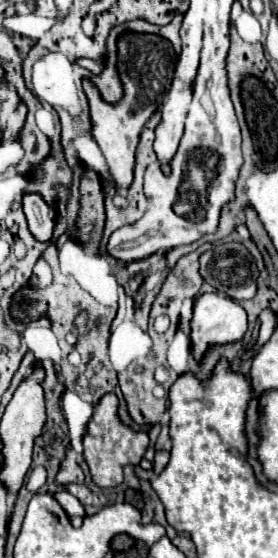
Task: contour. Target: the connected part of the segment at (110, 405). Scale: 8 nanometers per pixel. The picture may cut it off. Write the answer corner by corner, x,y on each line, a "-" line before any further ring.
106,393
100,401
94,403
94,413
88,421
88,429
86,435
82,439
84,445
84,461
88,463
90,475
92,475
92,483
98,487
116,487
122,483
122,467
126,463
138,465
140,459
144,457
144,451
148,447
148,433
146,431
132,431
128,427
124,427
118,417
116,417
116,409
118,409
118,399
114,393

